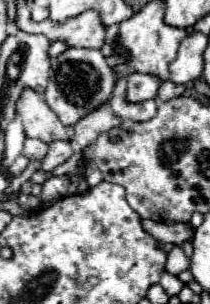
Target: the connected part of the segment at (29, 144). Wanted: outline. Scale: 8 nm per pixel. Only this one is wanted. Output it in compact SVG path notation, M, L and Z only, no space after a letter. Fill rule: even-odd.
M26 138L22 154L24 154L28 160L42 160L42 158L46 156L46 152L48 152L48 146L46 146L42 140Z

